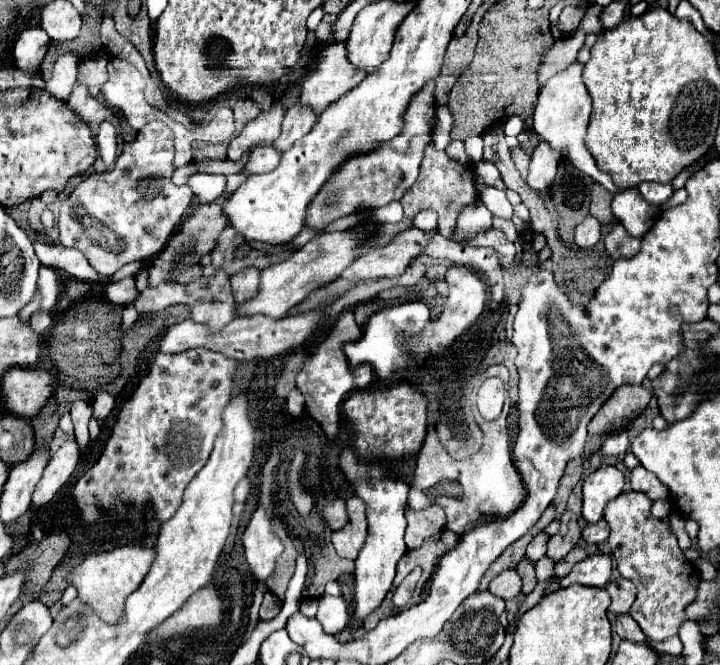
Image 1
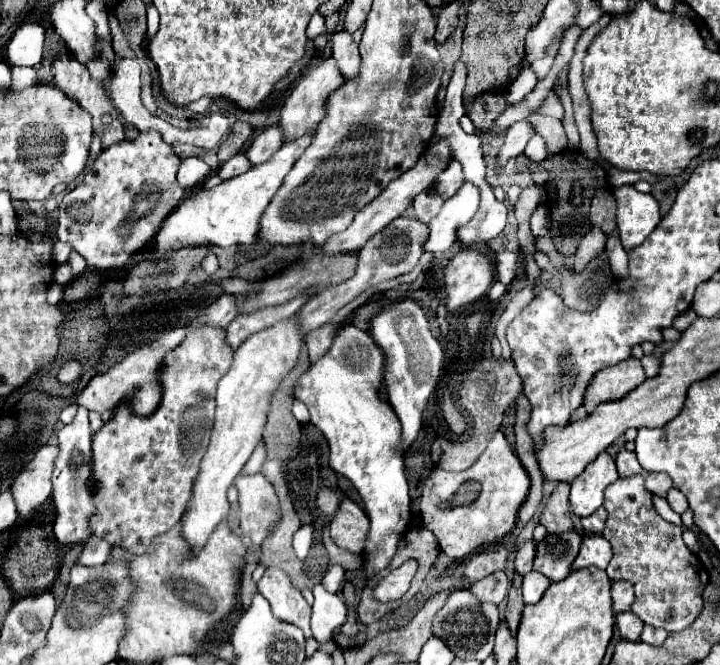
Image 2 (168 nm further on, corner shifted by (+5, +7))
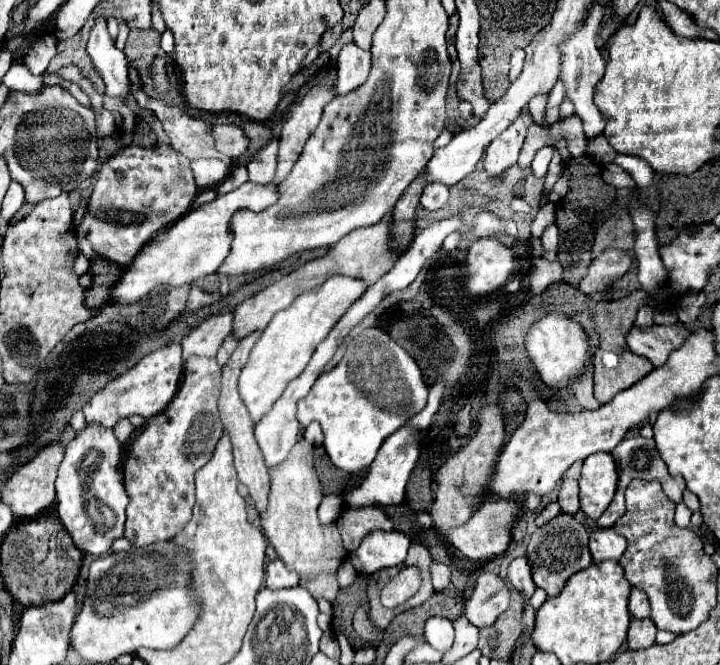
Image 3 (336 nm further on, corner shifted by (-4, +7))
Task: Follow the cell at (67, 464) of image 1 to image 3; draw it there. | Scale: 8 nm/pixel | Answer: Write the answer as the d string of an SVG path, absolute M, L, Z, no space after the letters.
M49 445L43 451L39 451L29 463L21 465L9 481L1 489L1 503L9 505L13 509L15 517L35 517L39 511L49 507L55 501L55 479L57 479L57 469L59 463L63 461L63 447L61 445Z

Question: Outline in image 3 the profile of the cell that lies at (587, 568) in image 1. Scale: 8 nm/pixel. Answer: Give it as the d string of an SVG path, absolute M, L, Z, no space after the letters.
M597 529L591 533L589 549L595 563L607 561L607 559L617 561L627 549L627 539L615 529Z

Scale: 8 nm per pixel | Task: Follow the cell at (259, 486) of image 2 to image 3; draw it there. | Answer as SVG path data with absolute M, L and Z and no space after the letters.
M255 331L247 337L241 339L241 345L237 345L237 349L233 351L233 355L229 357L227 365L223 367L223 387L221 387L221 397L219 397L219 413L221 413L221 421L225 425L225 429L229 431L231 435L231 443L233 443L233 455L235 455L235 469L239 473L239 481L245 483L249 487L249 493L255 501L255 507L257 511L265 511L267 507L267 495L269 495L269 473L267 473L267 467L265 467L265 461L261 457L261 451L259 451L259 445L253 437L253 421L249 417L249 411L245 411L245 405L239 397L239 385L237 385L237 379L239 379L239 373L241 369L245 367L247 363L247 357L249 357L249 351L251 347L255 345L255 341L261 337L263 331Z

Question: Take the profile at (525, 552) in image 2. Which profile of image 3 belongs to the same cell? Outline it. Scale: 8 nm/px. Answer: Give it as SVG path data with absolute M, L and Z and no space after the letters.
M517 557L511 565L509 565L509 573L507 573L507 581L513 585L513 589L517 589L525 599L531 599L533 591L535 591L535 583L531 579L531 569L527 563L527 557Z

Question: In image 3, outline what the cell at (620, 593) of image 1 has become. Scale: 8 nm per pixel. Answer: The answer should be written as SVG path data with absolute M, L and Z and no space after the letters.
M633 589L629 597L629 611L635 619L647 619L649 617L649 599L641 589Z

